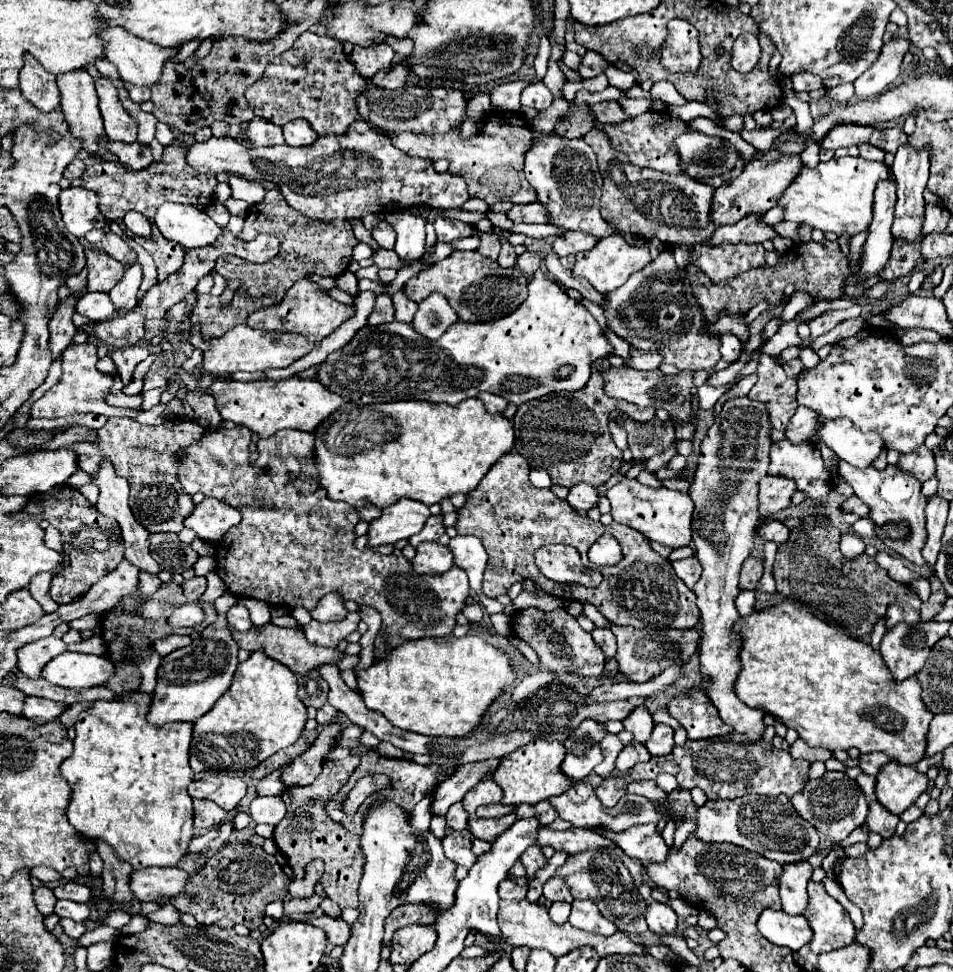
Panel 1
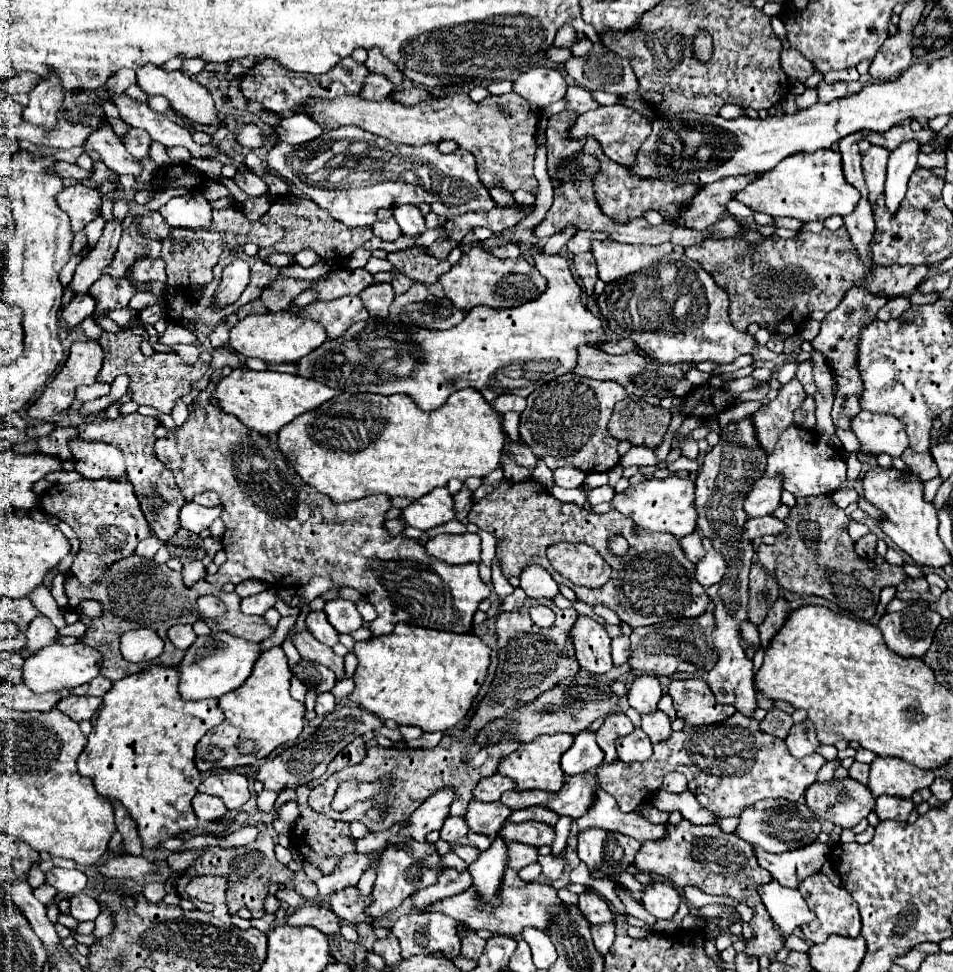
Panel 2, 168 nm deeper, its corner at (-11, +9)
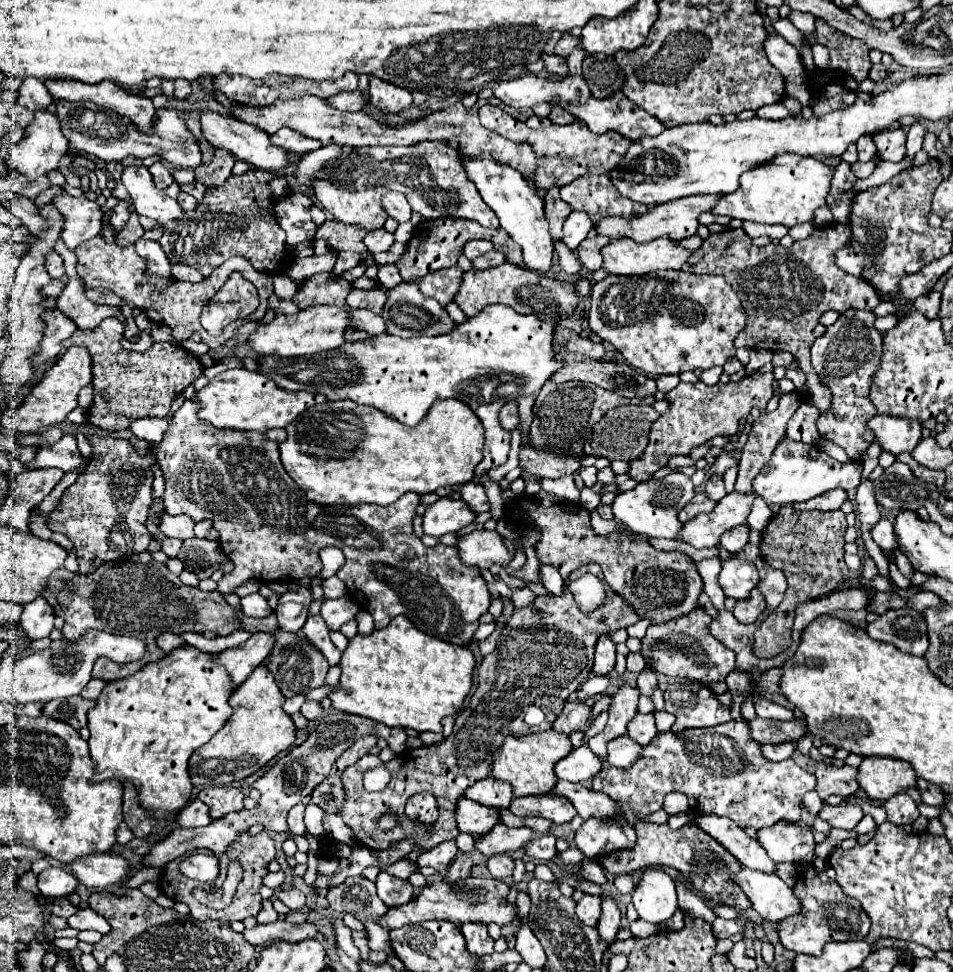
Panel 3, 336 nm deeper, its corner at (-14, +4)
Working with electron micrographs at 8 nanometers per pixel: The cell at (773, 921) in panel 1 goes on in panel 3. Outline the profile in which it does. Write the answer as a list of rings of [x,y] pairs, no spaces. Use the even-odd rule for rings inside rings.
[[[743,867],[731,877],[743,893],[749,897],[751,907],[773,923],[799,913],[799,899],[793,895],[793,889],[785,885],[775,873],[761,873],[755,869]]]

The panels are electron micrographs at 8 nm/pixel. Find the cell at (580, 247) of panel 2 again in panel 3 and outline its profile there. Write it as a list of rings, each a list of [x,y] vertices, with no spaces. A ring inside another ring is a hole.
[[[599,235],[595,239],[585,239],[579,247],[577,247],[577,257],[583,263],[583,267],[587,267],[589,271],[597,271],[603,267],[603,259],[601,259],[601,249],[609,243],[611,239]]]

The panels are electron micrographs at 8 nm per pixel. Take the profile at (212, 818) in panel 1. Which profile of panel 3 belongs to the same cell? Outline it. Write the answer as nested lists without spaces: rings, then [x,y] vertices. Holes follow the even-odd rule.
[[[193,799],[179,811],[175,821],[179,823],[179,827],[191,829],[191,827],[205,827],[207,823],[211,823],[211,817],[205,803],[199,799]]]

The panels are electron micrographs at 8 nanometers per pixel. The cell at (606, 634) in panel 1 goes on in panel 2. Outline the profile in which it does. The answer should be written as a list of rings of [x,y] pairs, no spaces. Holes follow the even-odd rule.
[[[620,634],[616,638],[612,638],[612,660],[614,664],[624,664],[628,660],[628,654],[630,654],[630,638]]]

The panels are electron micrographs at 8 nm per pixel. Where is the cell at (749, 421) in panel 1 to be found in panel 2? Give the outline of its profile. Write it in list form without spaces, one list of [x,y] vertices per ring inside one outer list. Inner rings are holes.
[[[746,416],[742,422],[722,428],[720,442],[706,454],[700,474],[696,478],[696,510],[698,510],[698,528],[712,542],[712,546],[728,562],[728,572],[722,582],[710,586],[706,592],[714,604],[716,626],[712,630],[712,640],[718,652],[716,666],[708,672],[708,686],[712,688],[716,700],[722,706],[734,706],[740,714],[752,718],[752,712],[758,708],[756,690],[754,690],[754,664],[742,648],[742,630],[740,624],[748,620],[748,574],[754,558],[754,542],[742,538],[742,528],[748,520],[744,514],[744,498],[748,490],[764,476],[764,466],[768,452],[760,446],[756,438],[756,428],[752,416]]]

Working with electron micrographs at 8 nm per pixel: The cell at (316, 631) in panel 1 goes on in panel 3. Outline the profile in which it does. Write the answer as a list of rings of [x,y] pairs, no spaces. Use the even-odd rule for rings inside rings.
[[[309,615],[307,623],[303,625],[303,635],[325,655],[325,659],[329,661],[329,665],[337,665],[341,659],[341,653],[337,653],[335,645],[329,639],[329,629],[325,625],[323,619],[319,619],[319,615]]]

